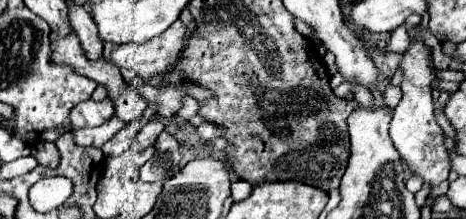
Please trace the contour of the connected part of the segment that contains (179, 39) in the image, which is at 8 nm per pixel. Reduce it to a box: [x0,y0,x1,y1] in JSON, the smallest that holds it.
[112,19,186,81]

